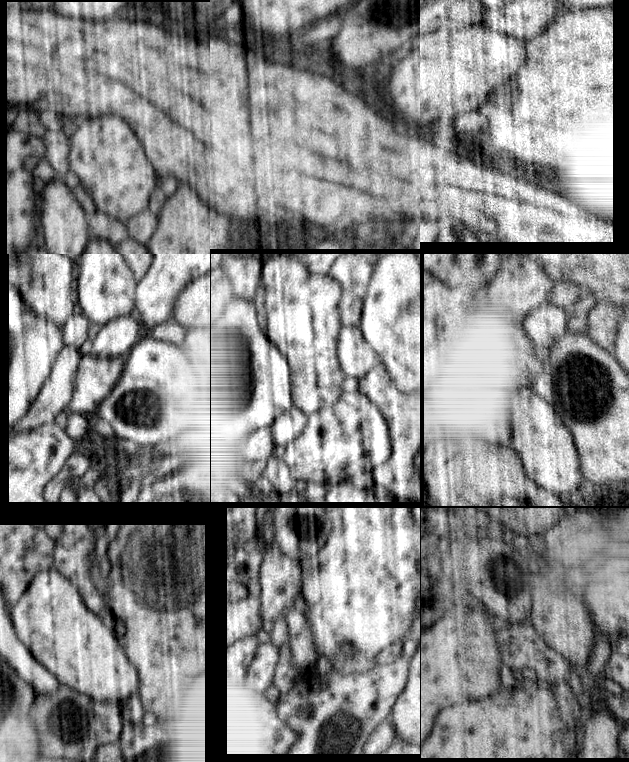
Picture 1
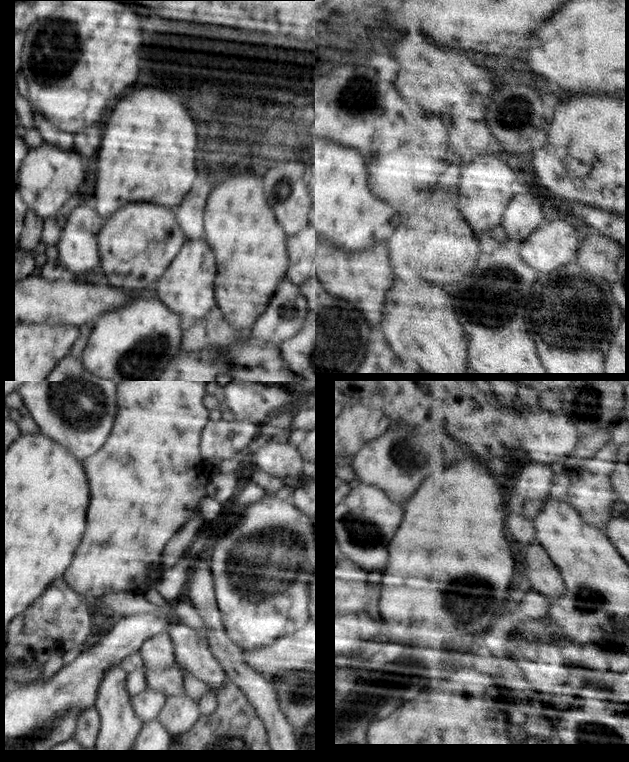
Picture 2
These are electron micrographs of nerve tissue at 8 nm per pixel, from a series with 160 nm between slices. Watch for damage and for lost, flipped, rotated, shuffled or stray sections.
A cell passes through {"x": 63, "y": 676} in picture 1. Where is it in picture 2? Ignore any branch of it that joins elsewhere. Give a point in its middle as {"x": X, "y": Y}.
{"x": 27, "y": 540}

